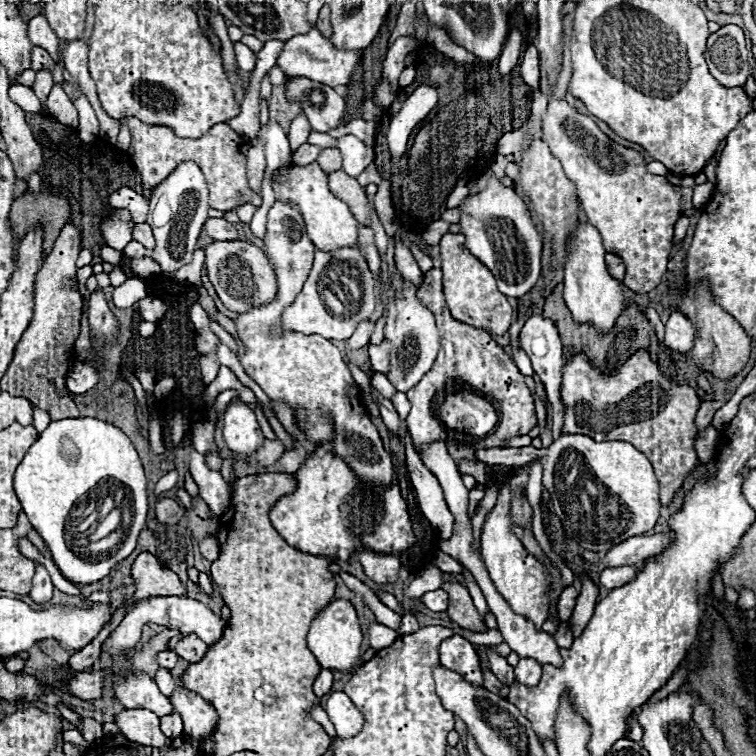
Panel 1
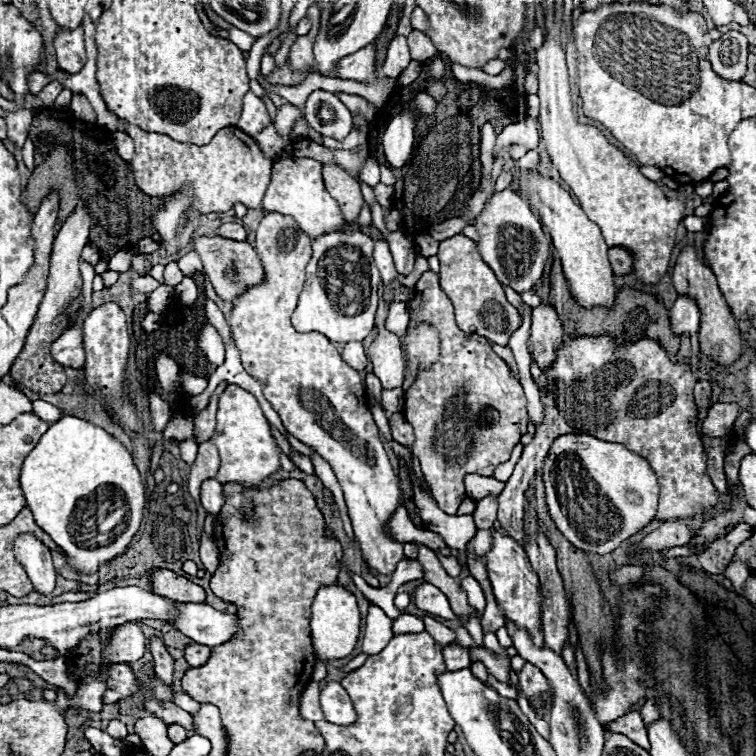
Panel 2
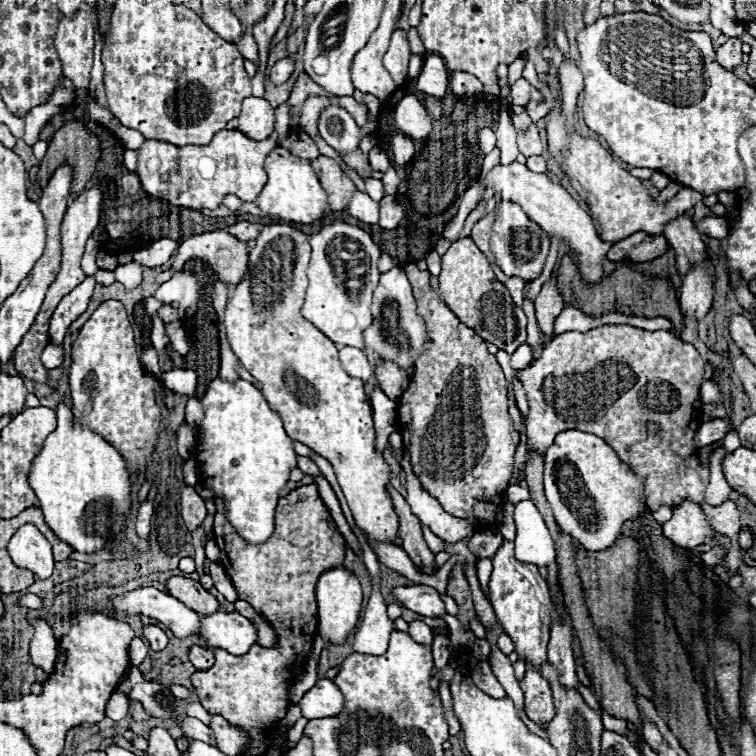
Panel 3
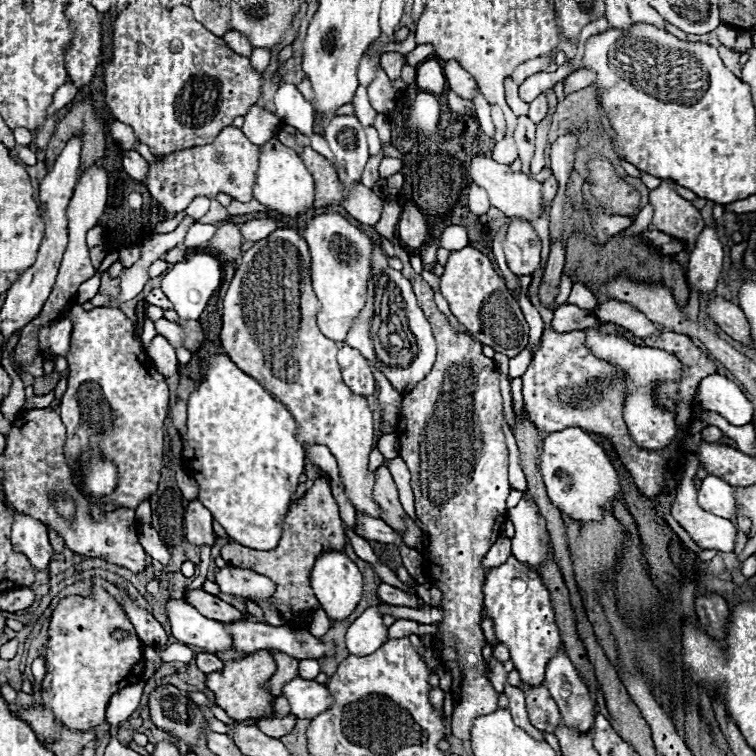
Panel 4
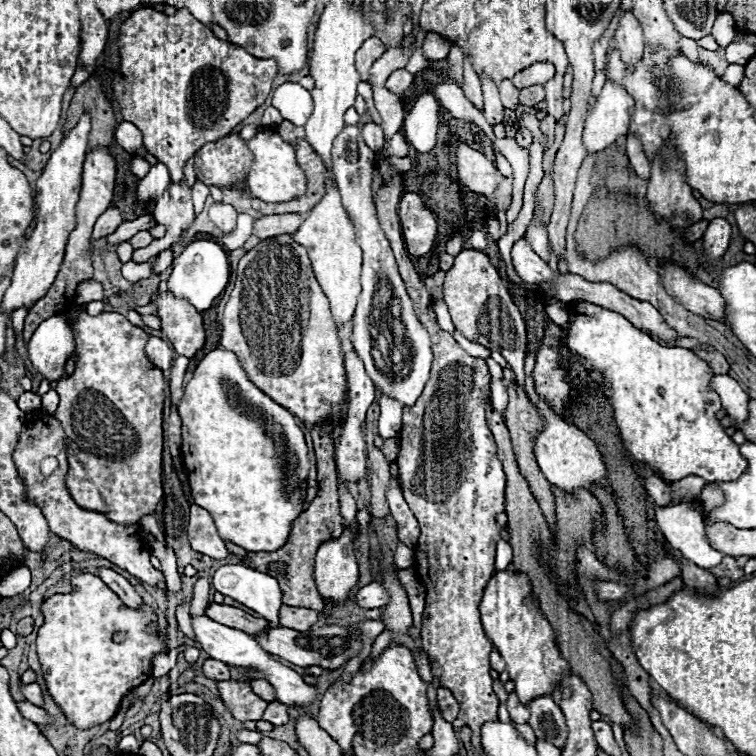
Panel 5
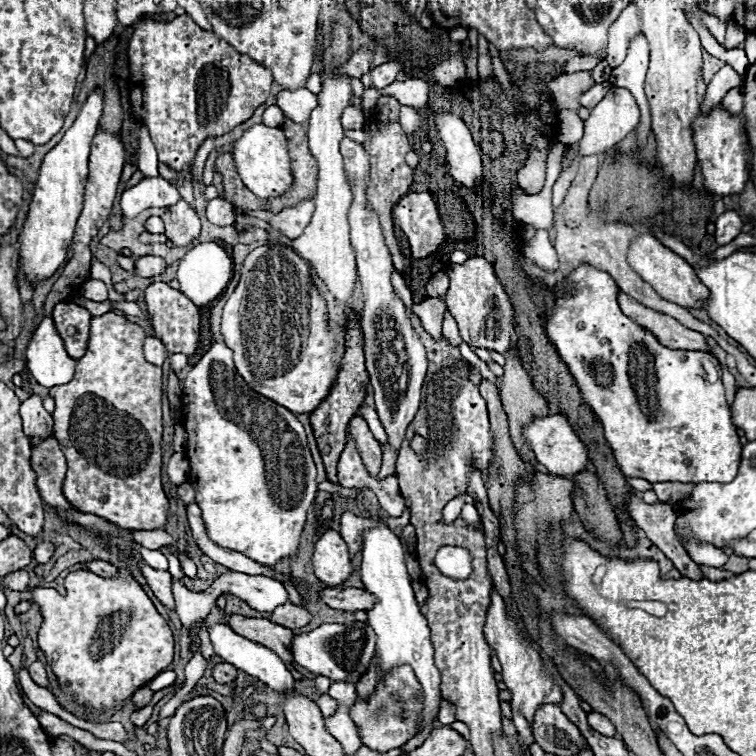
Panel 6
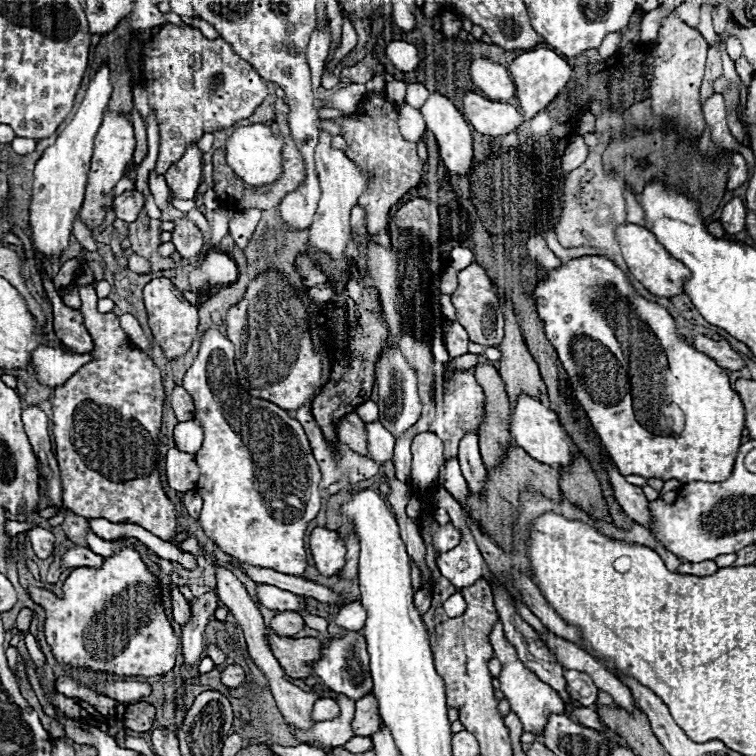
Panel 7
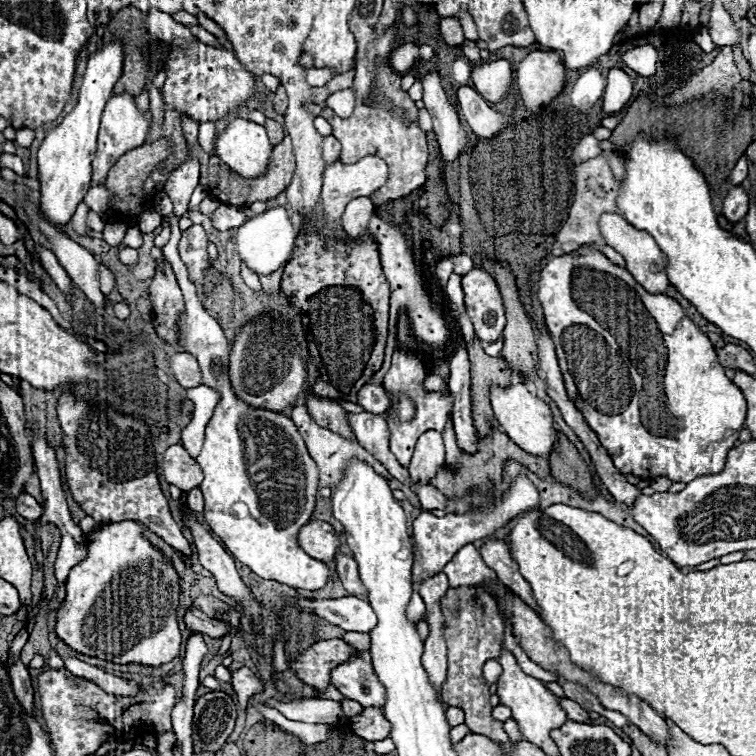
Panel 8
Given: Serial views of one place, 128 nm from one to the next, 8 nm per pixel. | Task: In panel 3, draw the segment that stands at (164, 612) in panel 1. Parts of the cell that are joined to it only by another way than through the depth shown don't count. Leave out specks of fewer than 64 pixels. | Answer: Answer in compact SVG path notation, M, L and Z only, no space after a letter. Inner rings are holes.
M216 612L202 616L200 622L200 638L204 638L208 646L228 650L234 656L246 654L258 642L256 626L238 612ZM134 638L130 642L130 662L134 666L138 666L142 660L146 658L146 644L140 640L140 638Z

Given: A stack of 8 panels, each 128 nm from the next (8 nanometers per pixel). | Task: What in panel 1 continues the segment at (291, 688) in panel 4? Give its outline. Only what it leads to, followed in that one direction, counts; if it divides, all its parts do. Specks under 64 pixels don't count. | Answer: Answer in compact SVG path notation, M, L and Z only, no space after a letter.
M332 692L328 696L324 708L340 738L350 738L350 736L358 734L358 730L364 724L362 712L352 704L352 700L344 692Z

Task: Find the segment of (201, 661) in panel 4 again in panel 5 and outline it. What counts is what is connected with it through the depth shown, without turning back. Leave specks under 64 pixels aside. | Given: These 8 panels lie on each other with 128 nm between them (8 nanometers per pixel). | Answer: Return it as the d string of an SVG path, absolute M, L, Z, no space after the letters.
M206 660L202 664L202 670L204 670L204 676L210 678L210 680L230 680L230 668L224 664L224 662L218 662L218 660Z

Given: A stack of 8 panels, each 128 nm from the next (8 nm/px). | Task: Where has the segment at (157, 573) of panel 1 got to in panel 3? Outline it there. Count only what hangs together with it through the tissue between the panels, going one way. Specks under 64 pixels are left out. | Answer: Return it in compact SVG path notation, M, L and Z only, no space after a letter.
M172 576L168 580L168 594L172 594L174 598L178 598L180 602L184 602L186 606L190 606L192 610L196 610L202 616L214 614L220 608L220 602L200 586L200 582L190 580L190 578L180 578L180 576Z

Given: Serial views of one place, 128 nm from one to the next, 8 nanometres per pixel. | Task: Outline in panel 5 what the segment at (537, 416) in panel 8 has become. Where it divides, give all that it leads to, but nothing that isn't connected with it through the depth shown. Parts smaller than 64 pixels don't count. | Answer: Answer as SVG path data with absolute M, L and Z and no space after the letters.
M535 351L530 352L530 354L526 356L524 363L524 372L526 375L524 390L531 402L534 402L534 404L540 408L540 412L542 412L542 416L544 420L546 420L542 432L536 436L536 444L534 444L536 460L538 460L538 464L540 464L544 476L548 478L548 482L550 482L552 486L558 486L558 488L570 490L570 492L574 492L574 490L578 490L578 488L590 490L590 484L600 482L602 478L606 478L606 466L604 466L604 462L602 462L602 456L600 456L596 444L594 444L582 430L578 430L574 424L568 424L564 418L560 418L558 414L554 414L546 403L542 402L542 400L536 396L531 378L532 370L534 370L535 366L535 358Z

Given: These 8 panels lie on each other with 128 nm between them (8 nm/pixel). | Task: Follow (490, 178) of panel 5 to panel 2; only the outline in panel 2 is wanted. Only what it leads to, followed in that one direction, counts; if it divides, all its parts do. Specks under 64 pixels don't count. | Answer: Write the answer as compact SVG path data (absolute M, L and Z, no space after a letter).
M520 166L510 168L512 180L516 180L516 190L522 198L528 200L534 214L540 216L540 222L548 228L554 248L560 254L562 268L570 286L574 300L584 308L594 306L612 306L616 296L616 286L612 280L612 266L608 262L608 246L600 234L600 228L588 220L584 210L572 200L570 192L564 190L558 182L548 176L538 174L536 170L524 170Z

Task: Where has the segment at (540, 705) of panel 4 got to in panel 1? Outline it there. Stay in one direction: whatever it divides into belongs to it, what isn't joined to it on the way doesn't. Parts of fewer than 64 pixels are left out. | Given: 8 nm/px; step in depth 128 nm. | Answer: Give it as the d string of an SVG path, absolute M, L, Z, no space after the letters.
M520 658L518 666L514 668L514 674L520 684L532 688L532 686L538 686L538 682L540 682L542 666L538 662L534 662L532 658Z

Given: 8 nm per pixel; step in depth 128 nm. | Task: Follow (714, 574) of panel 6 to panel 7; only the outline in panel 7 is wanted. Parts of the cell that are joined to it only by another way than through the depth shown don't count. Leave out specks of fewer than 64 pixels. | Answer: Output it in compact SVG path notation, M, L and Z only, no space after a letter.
M706 560L706 562L684 562L676 572L678 574L694 574L694 576L710 576L718 570L714 560Z

